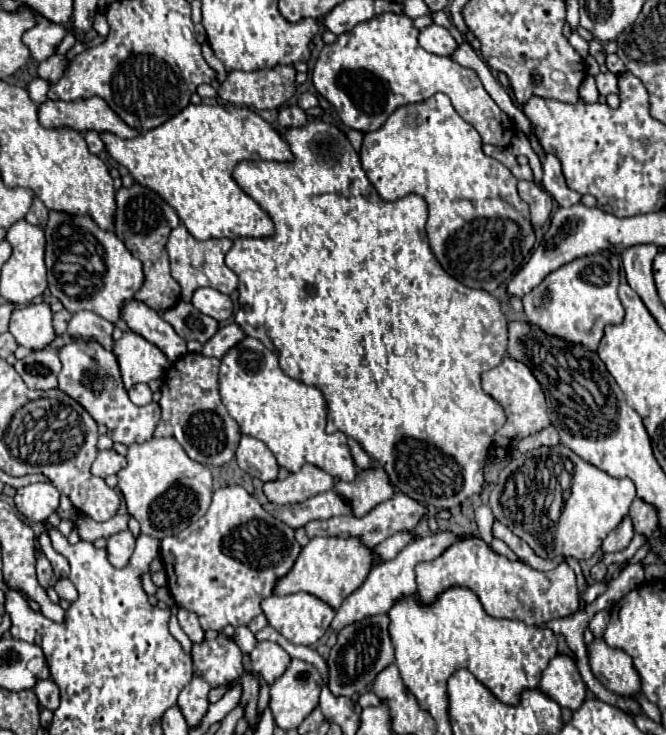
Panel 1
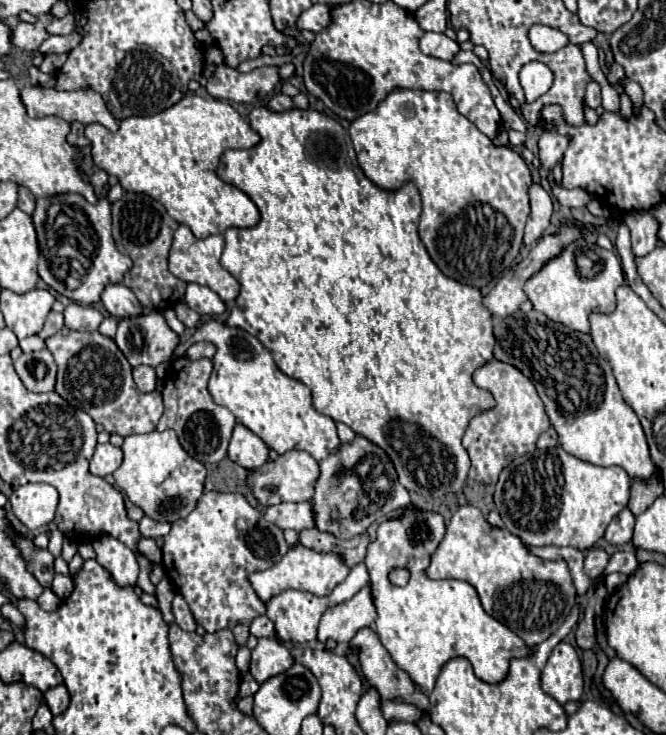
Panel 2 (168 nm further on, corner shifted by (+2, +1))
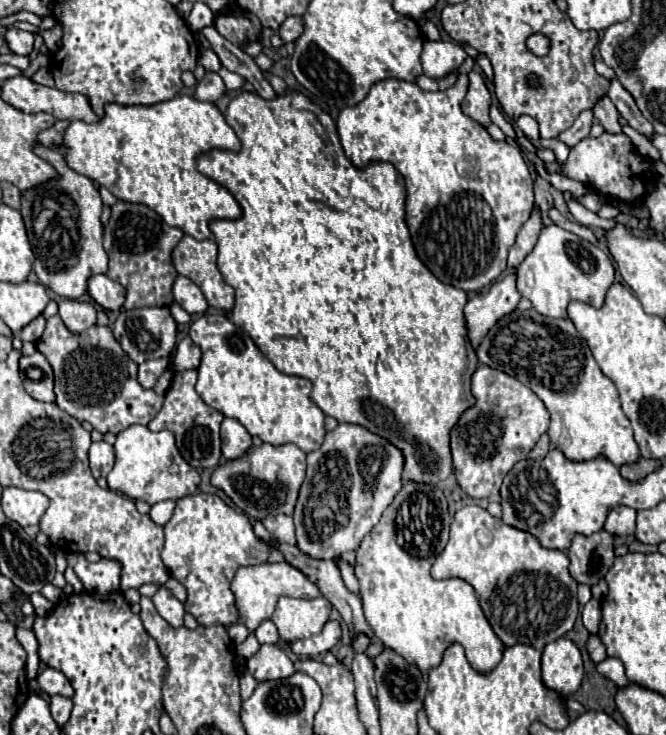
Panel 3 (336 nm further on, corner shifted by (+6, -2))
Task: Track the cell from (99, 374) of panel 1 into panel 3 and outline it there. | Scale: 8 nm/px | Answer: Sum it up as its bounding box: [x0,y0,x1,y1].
[36,316,164,434]

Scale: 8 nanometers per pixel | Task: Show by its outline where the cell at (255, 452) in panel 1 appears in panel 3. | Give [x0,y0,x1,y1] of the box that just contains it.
[222,418,252,460]

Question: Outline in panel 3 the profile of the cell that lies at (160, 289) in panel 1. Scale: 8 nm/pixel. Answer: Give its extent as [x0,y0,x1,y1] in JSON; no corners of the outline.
[104,200,184,310]

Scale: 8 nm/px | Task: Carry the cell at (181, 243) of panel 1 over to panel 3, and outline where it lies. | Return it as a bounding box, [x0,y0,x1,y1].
[172,234,234,310]

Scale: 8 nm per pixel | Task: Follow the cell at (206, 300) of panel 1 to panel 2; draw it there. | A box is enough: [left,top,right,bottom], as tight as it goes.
[184,283,226,315]

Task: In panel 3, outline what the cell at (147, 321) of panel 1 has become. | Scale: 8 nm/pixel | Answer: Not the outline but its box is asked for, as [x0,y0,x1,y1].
[88,274,124,312]

